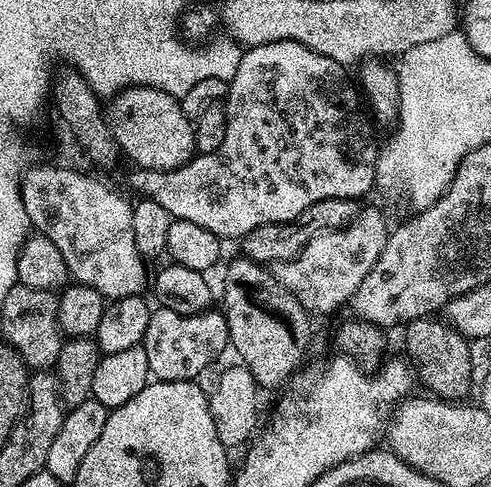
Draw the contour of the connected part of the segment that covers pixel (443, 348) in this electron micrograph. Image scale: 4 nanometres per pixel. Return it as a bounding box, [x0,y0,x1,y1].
[406,316,473,402]

